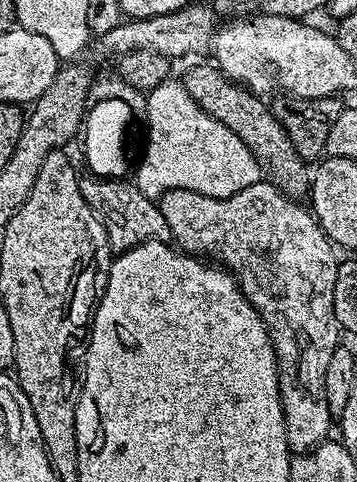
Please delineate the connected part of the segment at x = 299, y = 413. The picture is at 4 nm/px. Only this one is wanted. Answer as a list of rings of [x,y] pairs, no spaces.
[[[270,181],[247,185],[247,189],[226,199],[175,189],[162,195],[159,200],[172,242],[177,242],[174,244],[188,254],[220,264],[236,279],[241,292],[245,294],[245,300],[257,310],[259,317],[265,322],[277,354],[285,432],[293,455],[304,455],[305,452],[312,451],[330,438],[329,430],[332,427],[334,430],[335,416],[330,413],[327,405],[327,364],[331,361],[331,353],[335,353],[339,345],[339,328],[333,312],[338,252],[314,218],[313,211],[304,211],[301,205],[298,200],[284,195]]]

